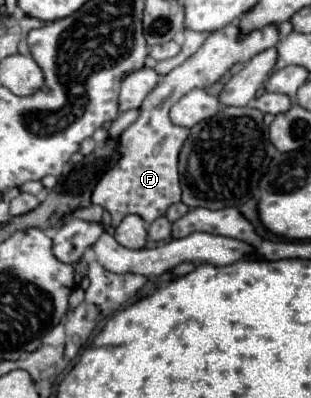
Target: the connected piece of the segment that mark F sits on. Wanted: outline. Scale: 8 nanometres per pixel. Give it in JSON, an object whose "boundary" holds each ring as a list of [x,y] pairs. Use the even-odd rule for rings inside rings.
{"boundary":[[[229,23],[227,27],[215,31],[209,35],[209,39],[201,45],[201,49],[189,57],[183,65],[175,67],[169,75],[163,77],[163,81],[147,95],[147,99],[143,101],[141,105],[141,115],[139,119],[127,127],[121,137],[119,137],[119,153],[121,153],[121,159],[117,161],[117,165],[113,169],[109,169],[109,173],[105,173],[101,177],[101,181],[97,183],[95,191],[93,191],[93,197],[91,201],[105,207],[109,213],[111,213],[111,227],[117,227],[121,223],[121,219],[125,215],[139,215],[147,225],[153,223],[157,217],[165,215],[165,211],[169,209],[169,205],[179,203],[181,201],[181,184],[178,172],[178,156],[181,150],[181,145],[183,141],[187,139],[189,135],[189,129],[179,129],[177,125],[171,123],[169,119],[169,107],[179,99],[183,97],[185,93],[189,93],[191,89],[197,89],[197,87],[209,87],[213,85],[215,81],[219,81],[231,67],[233,63],[247,63],[249,59],[253,59],[257,53],[265,51],[265,49],[271,49],[275,47],[279,41],[279,25],[265,25],[263,29],[255,29],[255,31],[249,31],[247,35],[241,33],[241,27],[237,23]]]}

